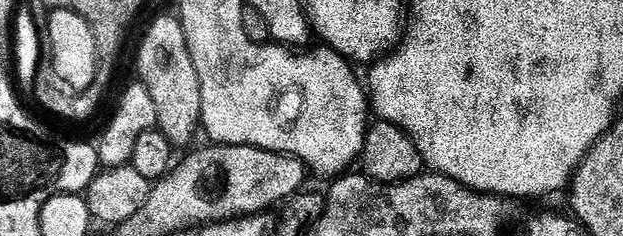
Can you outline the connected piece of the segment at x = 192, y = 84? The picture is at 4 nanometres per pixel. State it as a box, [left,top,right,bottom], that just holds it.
[139,17,202,147]

